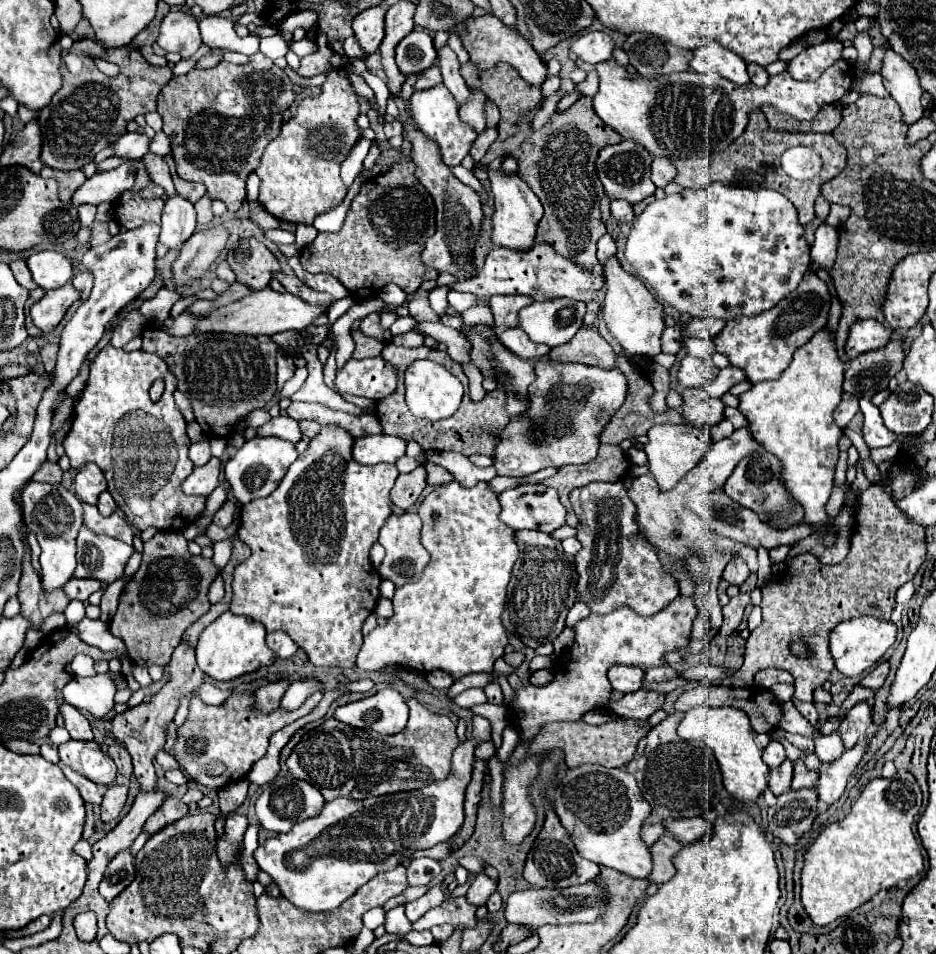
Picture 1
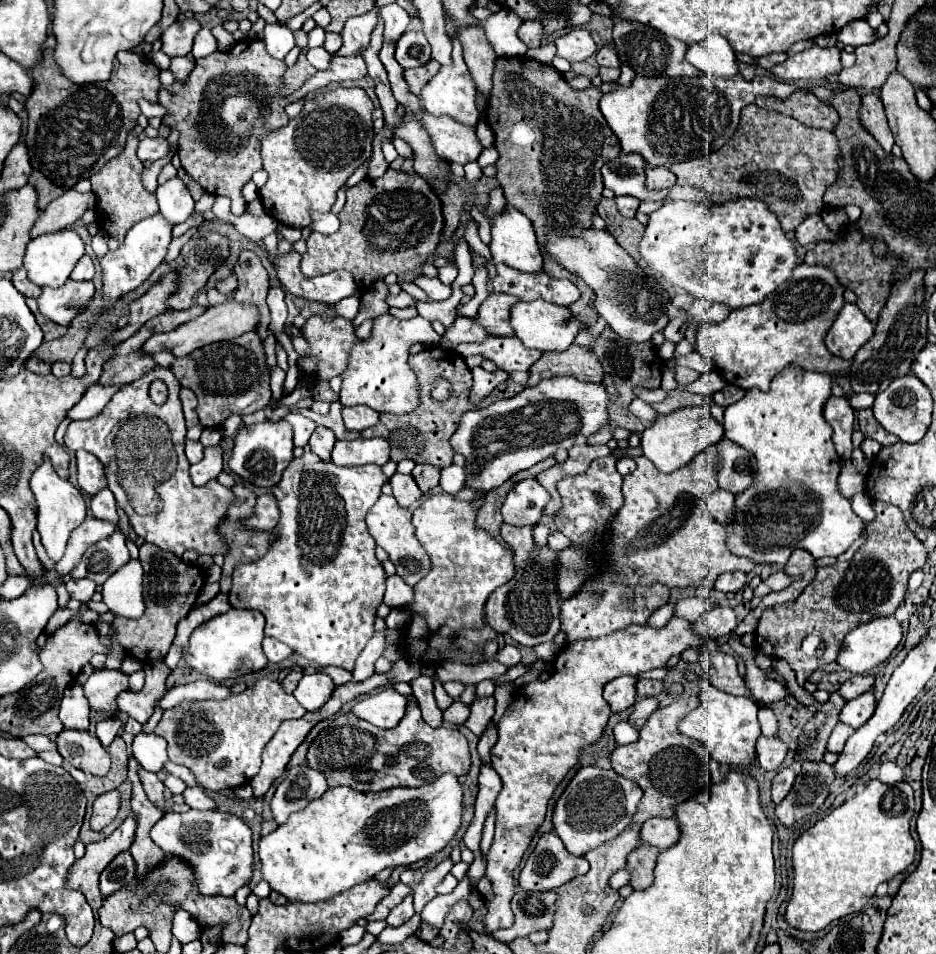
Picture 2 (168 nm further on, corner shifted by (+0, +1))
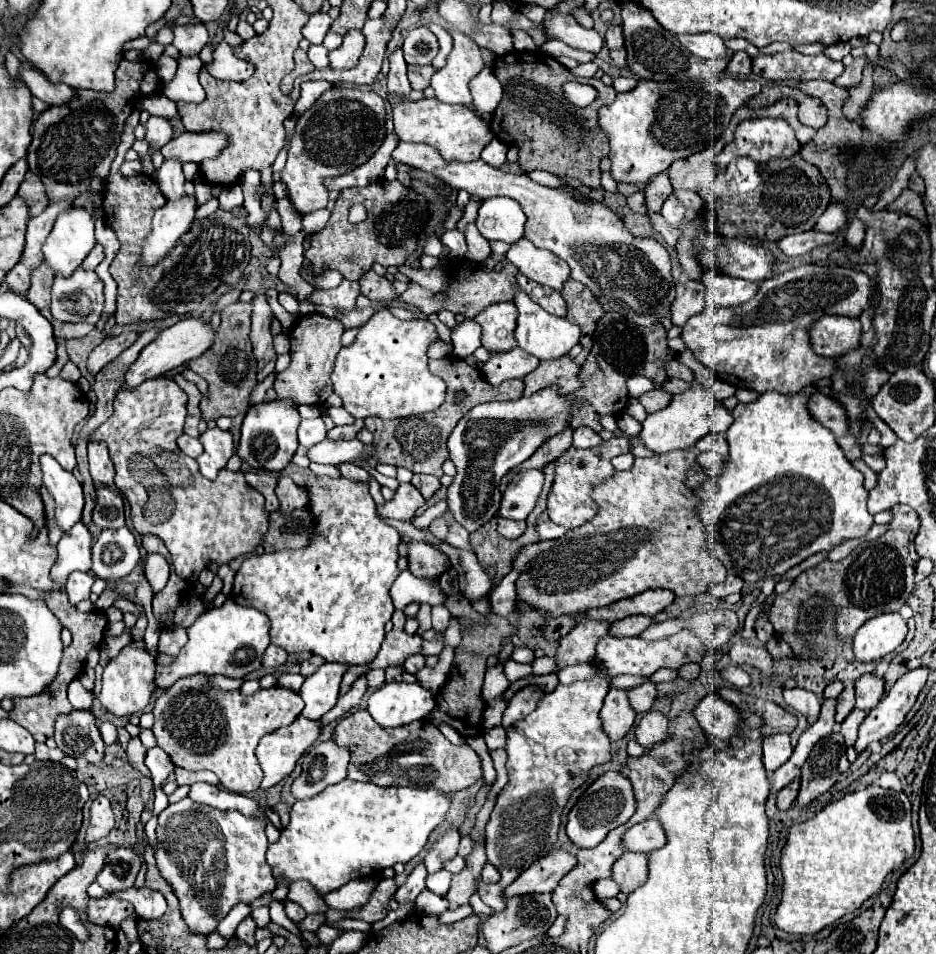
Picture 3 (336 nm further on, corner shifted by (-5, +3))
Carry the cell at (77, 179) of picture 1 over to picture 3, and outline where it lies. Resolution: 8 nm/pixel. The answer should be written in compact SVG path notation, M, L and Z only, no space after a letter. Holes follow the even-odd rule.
M30 172L26 174L18 194L28 202L30 216L38 216L48 206L48 202L50 202L48 194L46 194L46 190L42 186L42 180L36 174L30 174Z

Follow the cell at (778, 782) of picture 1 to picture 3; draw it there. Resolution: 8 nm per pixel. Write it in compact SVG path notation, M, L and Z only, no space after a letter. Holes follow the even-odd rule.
M796 778L794 782L790 782L786 788L782 788L778 794L776 794L776 802L778 802L778 808L780 810L787 810L795 802L800 788L800 780Z

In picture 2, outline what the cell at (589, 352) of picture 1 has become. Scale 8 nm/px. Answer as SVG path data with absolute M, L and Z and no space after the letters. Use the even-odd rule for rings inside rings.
M573 344L565 352L543 352L543 356L529 368L527 386L535 386L553 376L573 376L581 382L601 382L603 368L589 348Z

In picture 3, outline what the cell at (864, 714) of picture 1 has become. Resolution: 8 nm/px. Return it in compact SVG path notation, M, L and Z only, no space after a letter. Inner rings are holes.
M864 674L856 680L856 708L870 712L878 706L880 698L884 696L884 680L876 678L874 674Z

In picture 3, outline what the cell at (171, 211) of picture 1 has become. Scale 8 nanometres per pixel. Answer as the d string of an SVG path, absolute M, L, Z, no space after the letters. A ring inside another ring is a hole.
M166 160L164 166L154 172L154 180L168 202L176 202L178 198L186 196L186 192L184 192L186 178L182 172L182 162Z

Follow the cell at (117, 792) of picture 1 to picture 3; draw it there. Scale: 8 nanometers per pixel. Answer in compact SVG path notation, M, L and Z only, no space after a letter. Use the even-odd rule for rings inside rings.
M98 796L90 806L90 826L88 826L86 842L94 842L108 836L112 828L114 828L112 804L106 796Z

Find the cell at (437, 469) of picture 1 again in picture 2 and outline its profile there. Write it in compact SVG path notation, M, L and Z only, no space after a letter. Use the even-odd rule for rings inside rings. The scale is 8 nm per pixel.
M417 464L413 468L411 476L415 478L419 490L425 492L425 494L439 484L439 470L437 468L431 468L431 466L425 466L425 464Z

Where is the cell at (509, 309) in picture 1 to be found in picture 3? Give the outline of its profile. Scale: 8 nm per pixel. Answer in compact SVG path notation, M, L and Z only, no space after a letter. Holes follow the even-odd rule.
M496 302L474 316L474 320L482 326L482 346L488 352L510 350L516 346L516 314L514 302Z

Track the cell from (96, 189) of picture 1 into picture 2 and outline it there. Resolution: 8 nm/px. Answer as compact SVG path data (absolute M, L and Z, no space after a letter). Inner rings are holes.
M65 190L63 196L53 200L35 220L31 228L31 238L45 234L45 232L57 232L67 226L71 226L75 220L79 220L87 208L97 206L97 200L91 194L79 194L77 190Z

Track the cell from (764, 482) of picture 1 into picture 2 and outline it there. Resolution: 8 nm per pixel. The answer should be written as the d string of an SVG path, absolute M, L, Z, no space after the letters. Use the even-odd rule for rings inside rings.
M721 440L717 444L719 452L719 470L717 482L721 490L727 492L743 492L757 472L757 460L751 452L737 448L737 444L729 444L729 440Z

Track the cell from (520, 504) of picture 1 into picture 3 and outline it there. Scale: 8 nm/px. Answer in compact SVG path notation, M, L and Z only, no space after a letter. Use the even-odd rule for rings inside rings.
M526 470L514 474L502 496L500 516L512 520L526 520L538 502L542 484L544 484L544 474L540 470Z

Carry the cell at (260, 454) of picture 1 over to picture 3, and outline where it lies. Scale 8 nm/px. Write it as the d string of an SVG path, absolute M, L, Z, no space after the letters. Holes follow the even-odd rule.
M272 400L252 406L242 422L242 438L238 444L240 460L254 470L262 468L268 472L282 472L298 448L298 424L300 416L292 400Z

